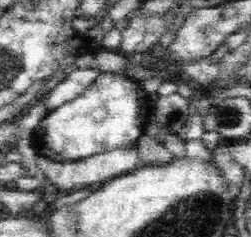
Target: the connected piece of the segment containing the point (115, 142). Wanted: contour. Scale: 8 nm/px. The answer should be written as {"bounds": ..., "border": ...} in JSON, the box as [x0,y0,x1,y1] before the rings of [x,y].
{"bounds":[33,73,151,162],"border":[[[101,73],[81,94],[50,109],[33,130],[33,141],[49,160],[69,162],[111,150],[133,149],[151,122],[151,94],[128,76]]]}

